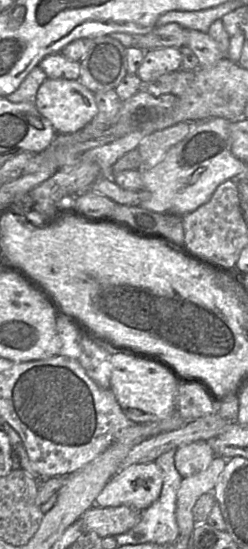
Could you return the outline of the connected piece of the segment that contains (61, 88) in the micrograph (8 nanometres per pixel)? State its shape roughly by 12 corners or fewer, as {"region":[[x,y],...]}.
{"region":[[46,78],[38,112],[57,134],[84,128],[97,114],[79,80]]}

